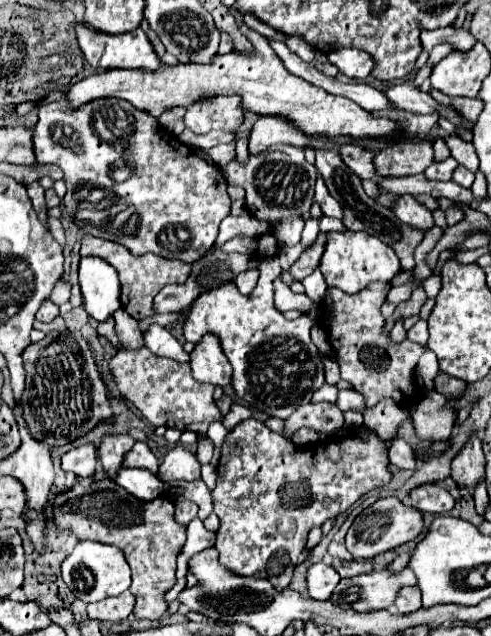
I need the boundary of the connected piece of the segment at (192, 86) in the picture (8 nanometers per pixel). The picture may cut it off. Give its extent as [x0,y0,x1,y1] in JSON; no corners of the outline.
[67,25,401,139]

